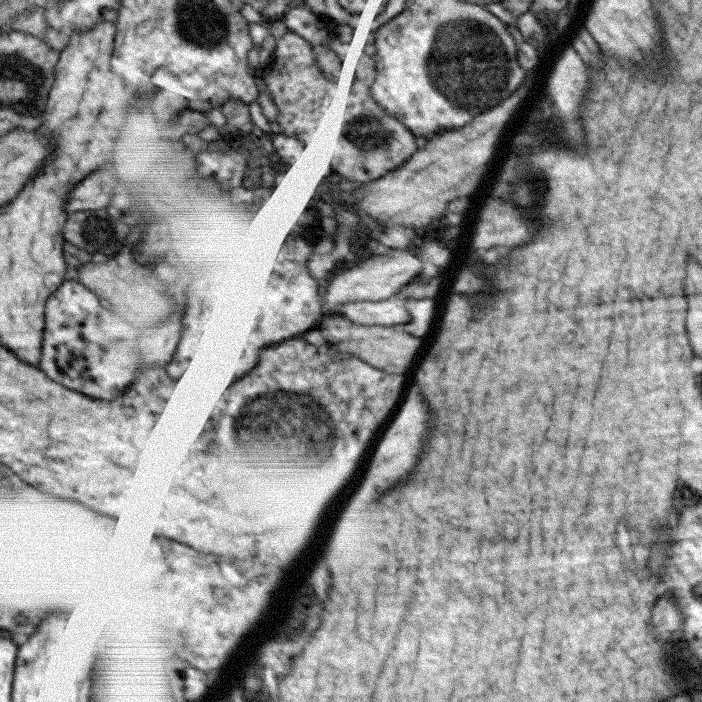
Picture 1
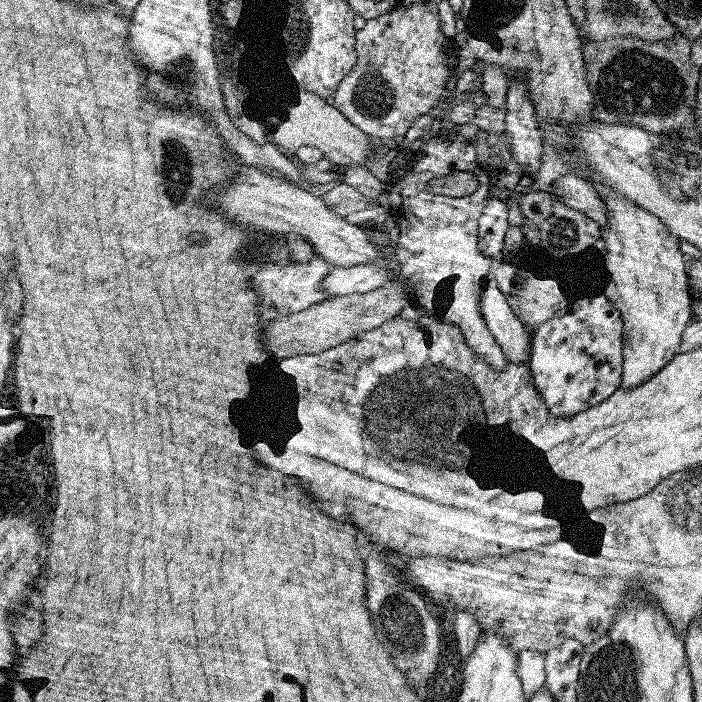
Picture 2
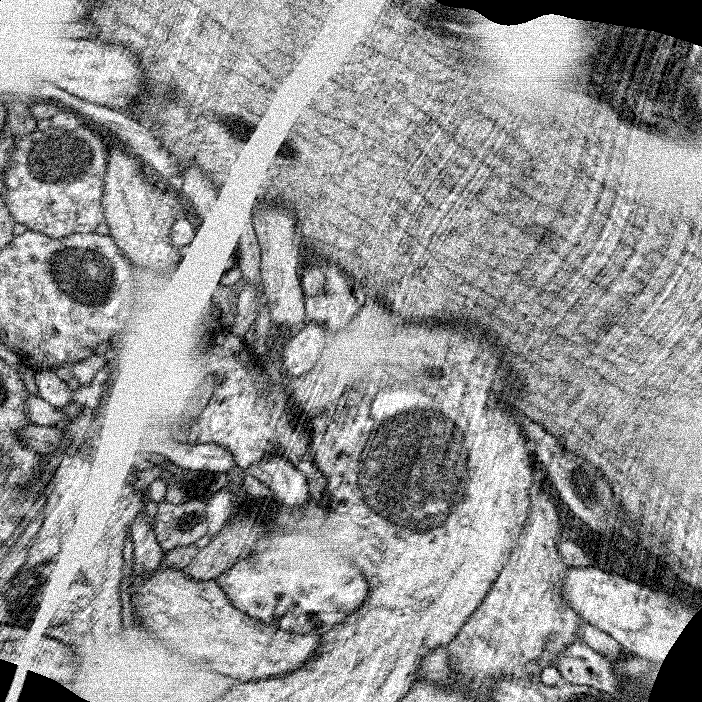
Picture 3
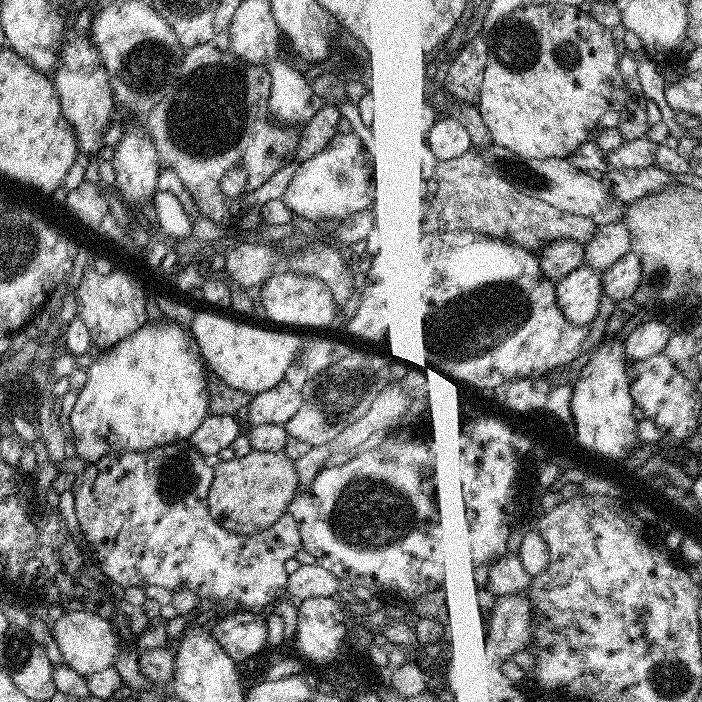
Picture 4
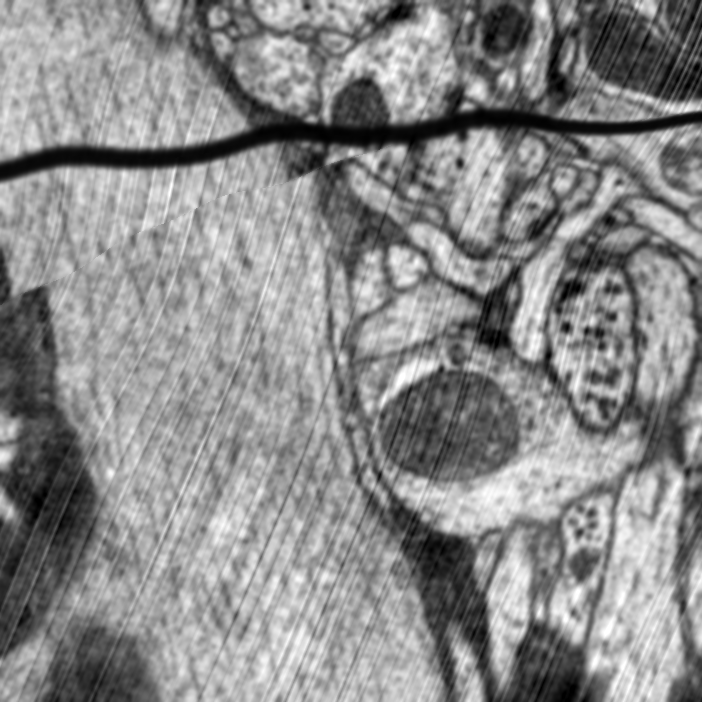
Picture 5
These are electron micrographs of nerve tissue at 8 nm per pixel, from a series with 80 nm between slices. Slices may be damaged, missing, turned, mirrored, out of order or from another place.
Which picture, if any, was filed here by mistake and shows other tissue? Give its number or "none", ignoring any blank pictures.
4

